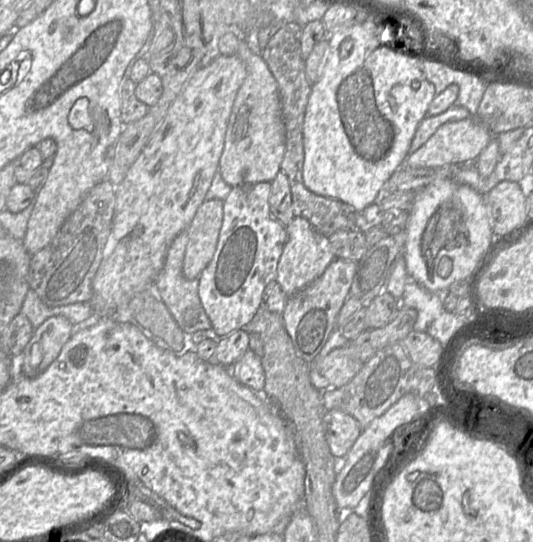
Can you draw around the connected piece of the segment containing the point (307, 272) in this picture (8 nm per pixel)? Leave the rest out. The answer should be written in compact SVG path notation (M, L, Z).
M294 217L286 226L286 233L286 242L278 261L276 281L283 292L291 296L321 276L335 260L335 256L328 237L319 233L305 218Z

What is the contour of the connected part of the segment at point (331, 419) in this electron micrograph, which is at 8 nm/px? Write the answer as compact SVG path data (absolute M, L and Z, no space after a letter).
M329 410L324 415L325 435L334 457L345 457L362 428L357 420L341 410Z

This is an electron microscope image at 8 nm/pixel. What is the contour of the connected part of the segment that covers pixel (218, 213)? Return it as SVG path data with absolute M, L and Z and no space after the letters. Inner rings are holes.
M205 200L197 209L187 228L188 242L185 248L182 273L188 280L196 279L212 260L223 221L223 200Z

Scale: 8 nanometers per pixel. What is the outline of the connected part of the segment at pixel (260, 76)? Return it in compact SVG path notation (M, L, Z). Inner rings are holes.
M238 32L225 33L218 41L218 49L222 55L239 57L247 71L228 119L218 171L231 187L272 182L280 172L285 152L285 127L277 82L261 53L255 53Z

